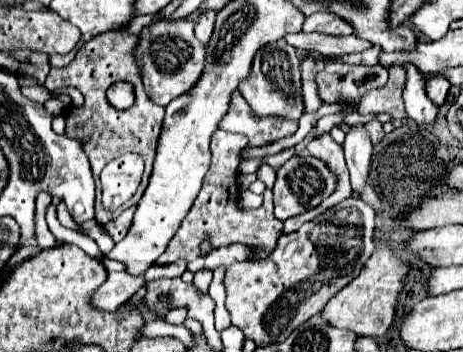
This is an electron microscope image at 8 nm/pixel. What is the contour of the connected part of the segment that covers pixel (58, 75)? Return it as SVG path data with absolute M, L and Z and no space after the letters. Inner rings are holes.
M106 31L106 33L102 33L102 35L96 35L96 37L94 37L94 39L90 39L90 43L84 43L84 47L80 47L80 49L78 49L78 53L76 53L76 59L74 59L74 61L72 61L72 63L70 63L70 65L68 65L68 67L64 67L64 69L50 69L50 75L48 75L48 79L46 79L46 87L66 87L66 85L72 85L72 87L78 87L78 89L80 89L80 91L82 91L82 95L84 95L84 99L86 99L86 101L84 101L84 105L82 105L82 107L80 107L80 109L70 109L70 115L68 115L68 135L70 135L70 137L76 137L76 139L78 139L78 141L80 141L80 143L82 143L82 147L84 147L84 151L86 151L86 155L88 155L88 159L90 159L90 165L92 165L92 173L94 173L94 181L95 181L95 185L96 185L96 189L95 189L95 219L98 219L98 222L101 224L106 224L110 221L112 221L112 219L114 219L114 217L118 217L118 215L120 215L120 213L122 213L122 209L126 209L126 203L128 203L128 205L136 205L136 203L138 203L138 201L140 201L140 199L142 199L142 195L144 195L144 189L146 189L146 187L148 187L148 179L150 179L150 175L152 175L152 163L154 163L154 155L156 155L156 143L158 143L158 137L160 137L160 127L162 127L162 117L164 117L164 107L160 107L160 105L156 105L156 103L152 103L152 101L150 101L150 97L148 97L148 95L146 95L146 91L144 91L144 85L142 85L142 77L140 77L140 69L138 69L138 63L136 63L136 59L134 59L134 49L136 49L136 47L138 47L138 41L140 41L140 37L138 37L138 35L132 35L132 33L124 33L124 31ZM114 81L128 81L128 83L132 83L132 85L134 85L134 89L136 89L136 101L134 101L134 105L132 105L132 107L130 107L130 109L126 109L126 111L118 111L118 109L114 109L114 107L112 107L112 105L110 105L110 103L108 103L108 99L106 99L106 89L108 89L108 87L110 87L110 85L112 85L112 83L114 83ZM124 153L136 153L136 155L140 155L140 157L142 157L142 159L144 159L144 163L146 163L146 169L144 169L144 177L142 177L142 185L140 185L140 187L138 187L138 191L136 191L136 195L134 195L134 197L132 197L132 199L130 199L130 201L126 201L126 203L124 203L124 205L120 205L120 207L118 207L118 209L116 209L116 211L108 211L108 209L104 209L104 207L102 207L102 201L100 201L100 171L102 171L102 169L104 169L104 167L106 167L106 163L108 163L108 161L112 161L112 159L116 159L116 157L120 157L120 155L124 155Z

